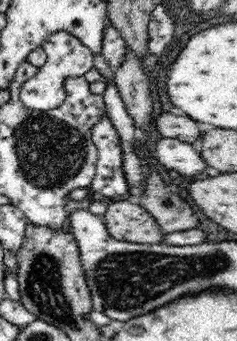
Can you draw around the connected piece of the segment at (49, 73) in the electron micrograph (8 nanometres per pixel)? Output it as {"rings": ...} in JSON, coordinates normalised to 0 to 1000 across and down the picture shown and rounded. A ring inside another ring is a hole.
{"rings":[[[245,91],[211,103],[181,126],[177,141],[190,147],[198,179],[84,261],[84,287],[105,314],[156,328],[194,328],[257,314],[283,284],[278,238],[291,229],[342,226],[384,208],[401,179],[392,152],[363,132],[350,132],[350,123],[274,91]]]}

